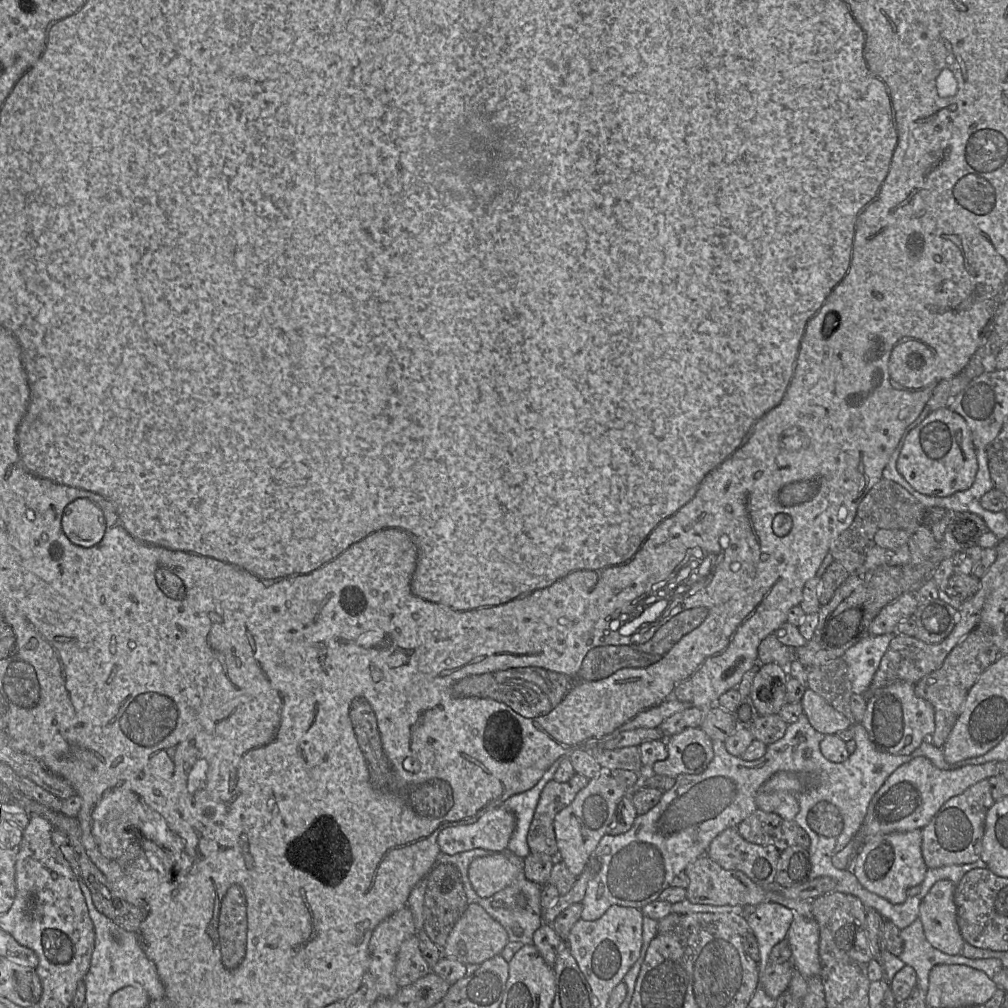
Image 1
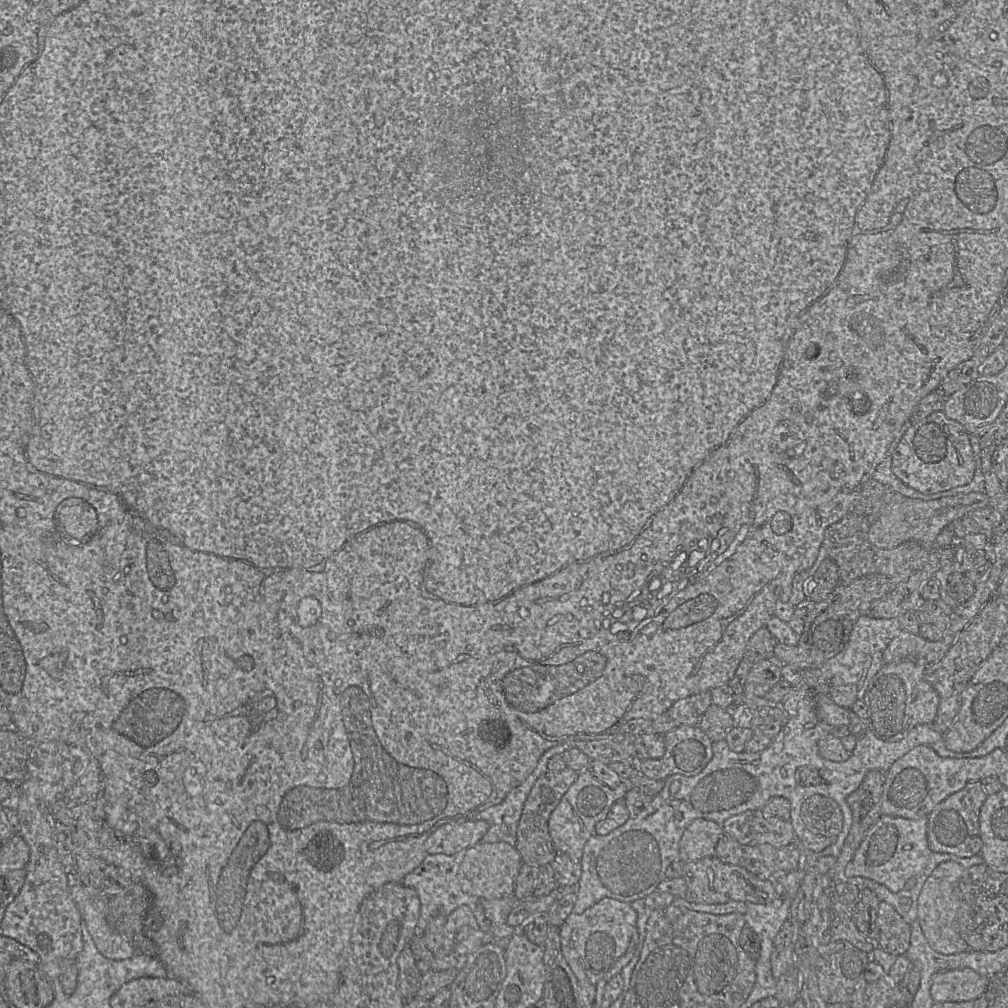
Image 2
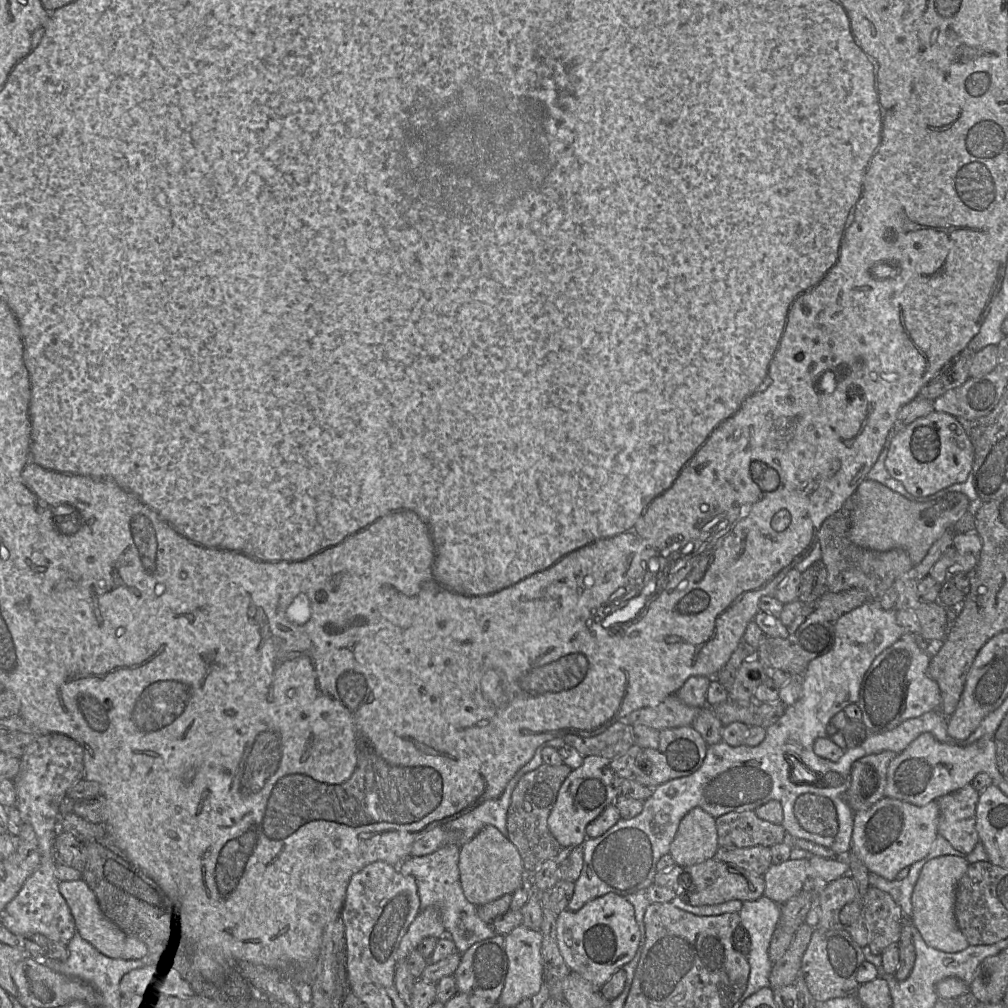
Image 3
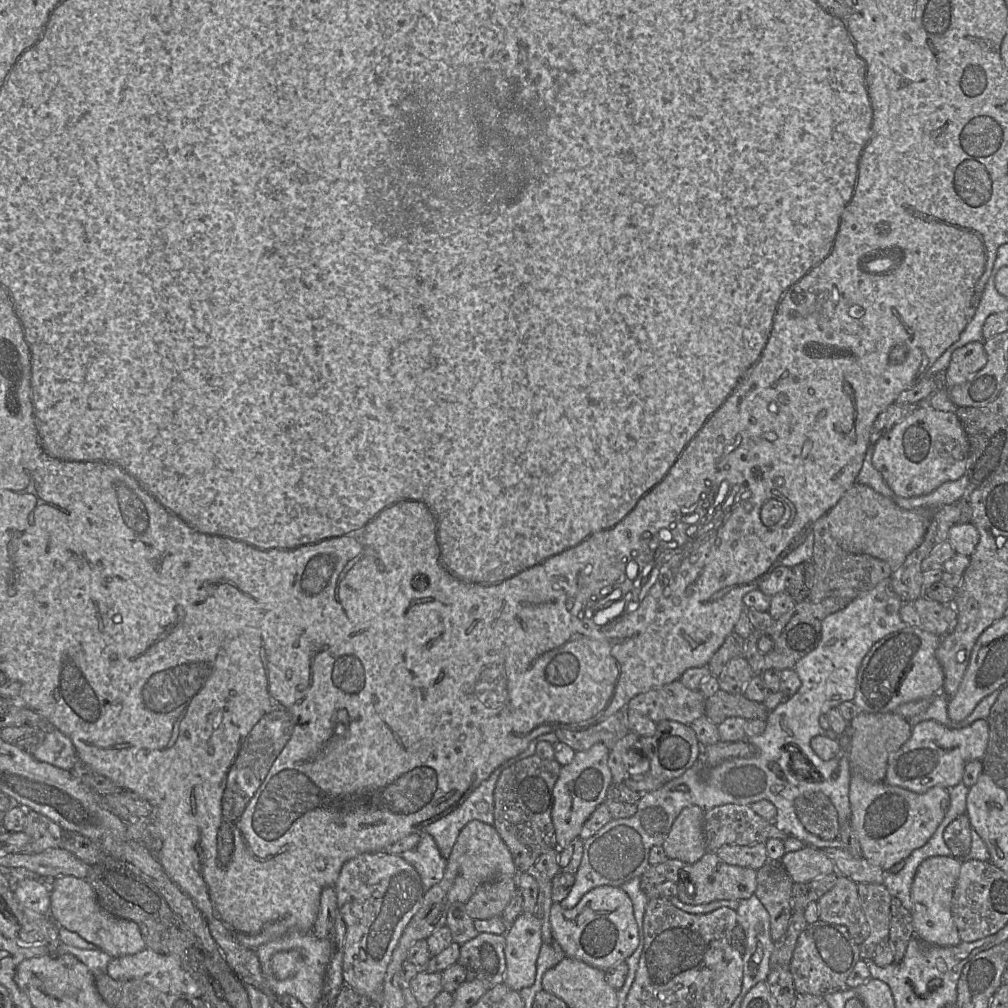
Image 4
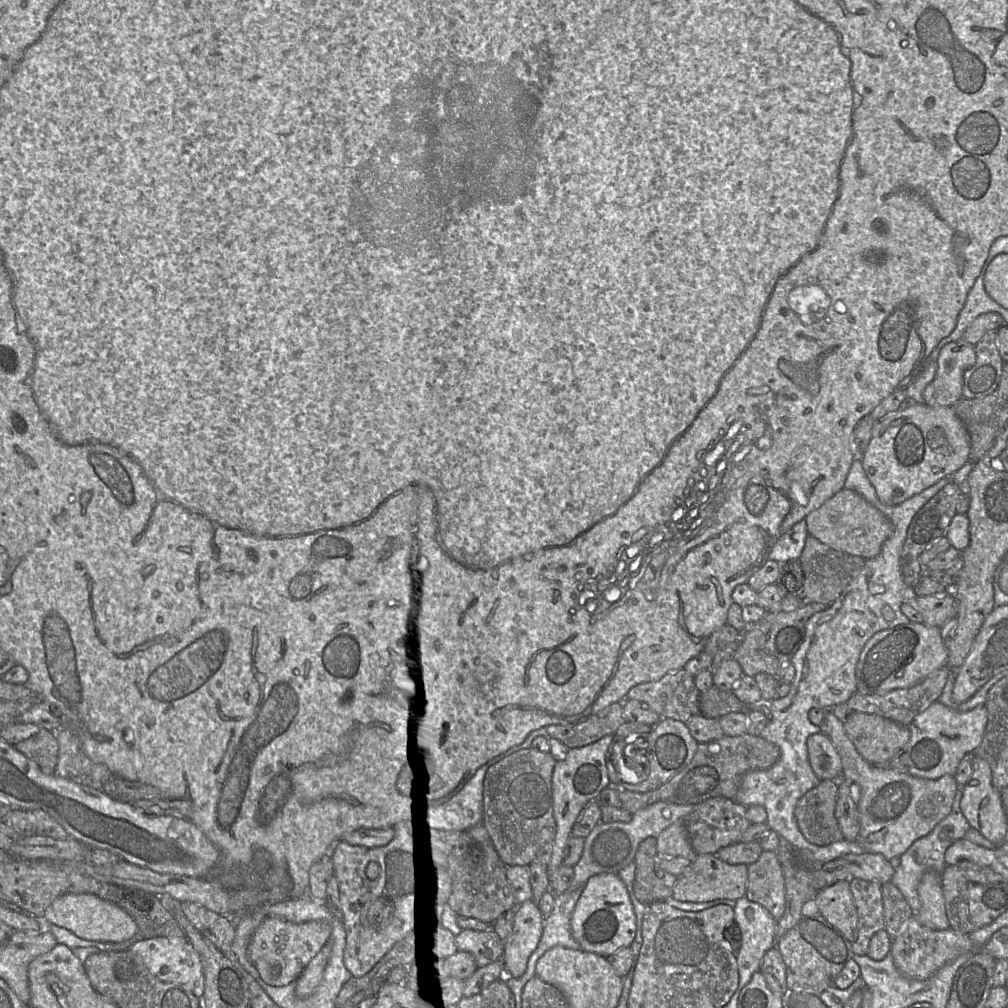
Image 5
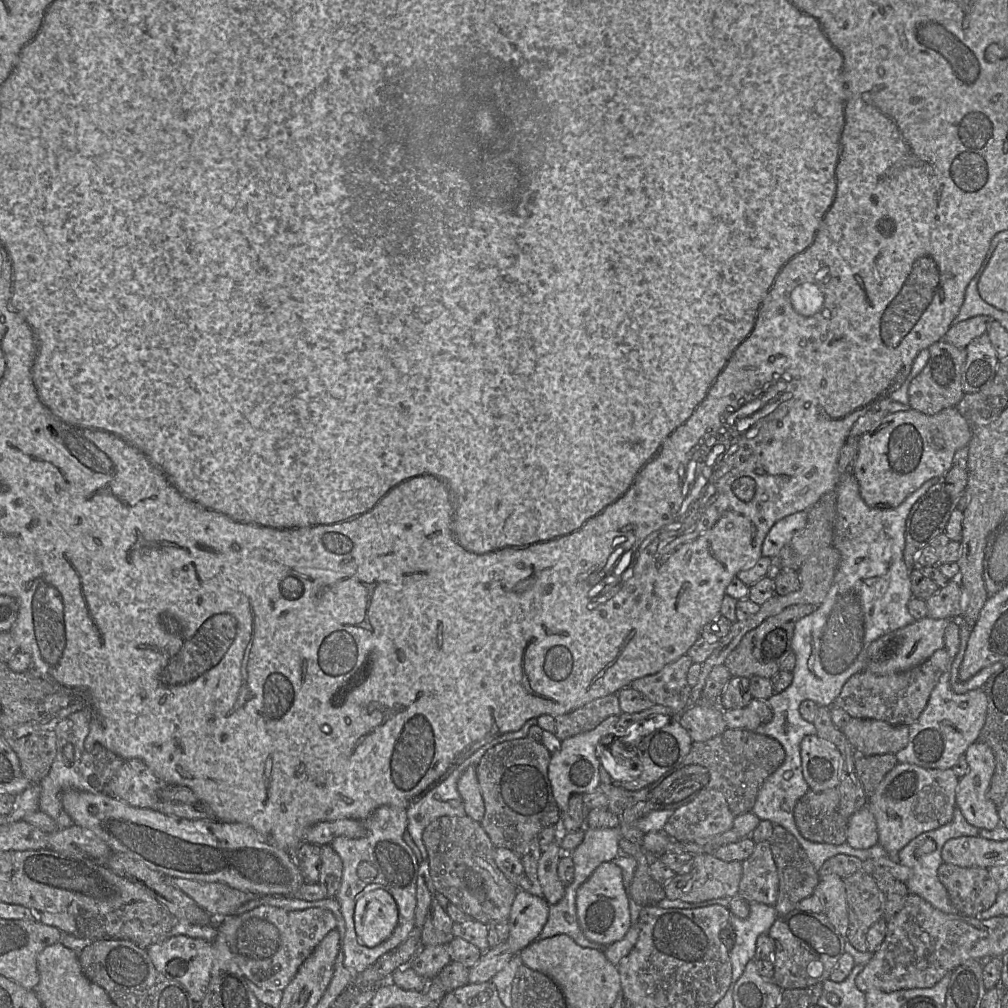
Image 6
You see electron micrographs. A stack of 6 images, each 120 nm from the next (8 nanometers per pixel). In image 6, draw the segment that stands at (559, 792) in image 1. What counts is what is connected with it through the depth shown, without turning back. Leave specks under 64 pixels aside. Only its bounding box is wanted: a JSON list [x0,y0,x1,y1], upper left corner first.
[476,737,561,856]

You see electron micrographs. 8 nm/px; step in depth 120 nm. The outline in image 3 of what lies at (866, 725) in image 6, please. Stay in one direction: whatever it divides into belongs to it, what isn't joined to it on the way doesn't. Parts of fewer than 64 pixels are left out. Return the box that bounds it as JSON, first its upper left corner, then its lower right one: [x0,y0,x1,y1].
[844,751,895,812]

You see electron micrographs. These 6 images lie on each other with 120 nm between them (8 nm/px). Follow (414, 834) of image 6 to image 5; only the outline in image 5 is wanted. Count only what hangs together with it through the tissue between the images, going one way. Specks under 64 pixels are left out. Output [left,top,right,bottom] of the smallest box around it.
[407,728,549,841]

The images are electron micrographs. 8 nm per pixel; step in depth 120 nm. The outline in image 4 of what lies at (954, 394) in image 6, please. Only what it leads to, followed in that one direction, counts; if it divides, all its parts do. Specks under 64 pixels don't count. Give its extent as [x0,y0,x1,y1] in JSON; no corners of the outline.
[942,342,987,389]

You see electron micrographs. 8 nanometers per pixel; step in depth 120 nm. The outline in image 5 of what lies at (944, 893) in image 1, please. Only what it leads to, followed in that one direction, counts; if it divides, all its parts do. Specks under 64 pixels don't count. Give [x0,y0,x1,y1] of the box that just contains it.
[914,870,949,930]

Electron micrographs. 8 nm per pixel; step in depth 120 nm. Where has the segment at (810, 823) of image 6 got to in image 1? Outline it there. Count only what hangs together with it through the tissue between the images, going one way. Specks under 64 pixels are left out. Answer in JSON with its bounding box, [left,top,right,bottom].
[808,802,844,837]

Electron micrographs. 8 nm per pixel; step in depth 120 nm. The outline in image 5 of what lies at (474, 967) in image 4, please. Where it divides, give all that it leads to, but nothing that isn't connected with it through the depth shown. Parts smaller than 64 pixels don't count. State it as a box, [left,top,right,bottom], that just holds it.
[458,928,504,968]

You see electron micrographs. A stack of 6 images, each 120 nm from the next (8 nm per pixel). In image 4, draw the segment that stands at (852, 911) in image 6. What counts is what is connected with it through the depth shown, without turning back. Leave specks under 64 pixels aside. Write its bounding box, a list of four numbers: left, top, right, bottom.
[857,883,892,960]

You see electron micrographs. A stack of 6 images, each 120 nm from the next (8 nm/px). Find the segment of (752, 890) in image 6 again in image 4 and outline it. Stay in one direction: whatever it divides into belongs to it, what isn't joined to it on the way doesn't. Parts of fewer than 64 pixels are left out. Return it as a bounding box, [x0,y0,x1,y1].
[754,860,794,942]

